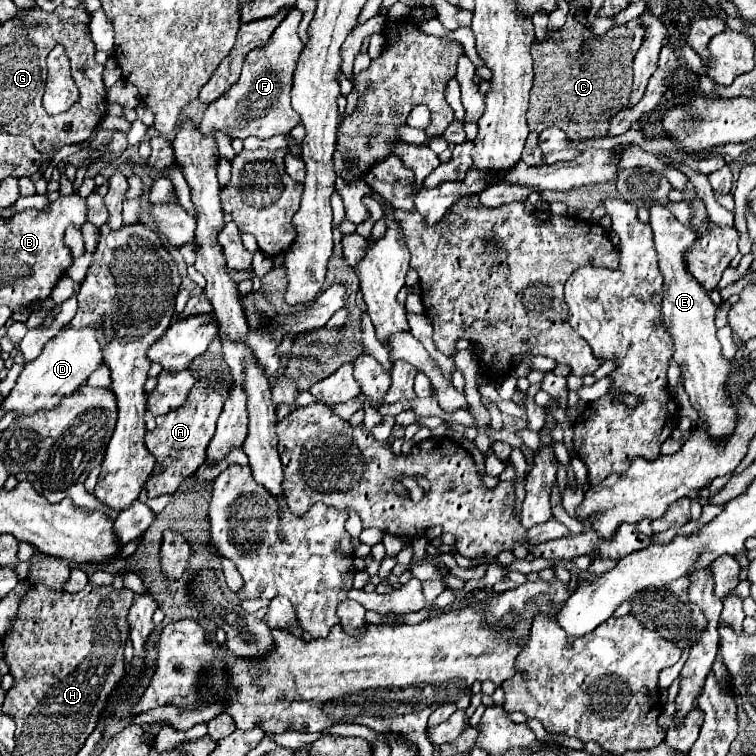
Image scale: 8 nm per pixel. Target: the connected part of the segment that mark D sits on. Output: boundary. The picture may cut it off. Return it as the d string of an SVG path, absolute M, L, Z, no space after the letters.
M97 325L85 327L85 329L65 329L55 339L51 339L43 353L31 361L25 363L23 373L17 379L15 389L11 395L3 401L5 411L19 411L19 415L35 413L37 409L49 409L57 405L57 401L63 395L73 393L79 385L83 385L89 375L103 365L103 345L97 339Z

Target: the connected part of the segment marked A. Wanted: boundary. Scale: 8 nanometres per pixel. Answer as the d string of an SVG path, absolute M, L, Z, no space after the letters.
M195 385L181 407L155 419L157 427L145 435L145 447L163 465L163 471L147 481L145 489L149 497L173 493L177 485L185 477L189 477L189 473L197 471L197 467L205 461L205 449L209 445L209 439L213 439L215 423L221 415L221 405L225 403L225 397L229 397L229 393L205 393L201 385Z

